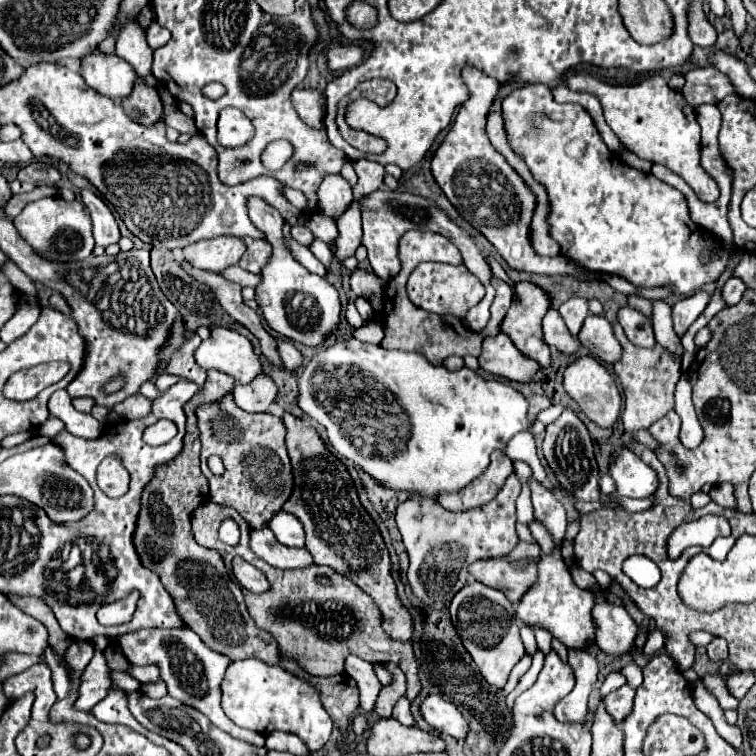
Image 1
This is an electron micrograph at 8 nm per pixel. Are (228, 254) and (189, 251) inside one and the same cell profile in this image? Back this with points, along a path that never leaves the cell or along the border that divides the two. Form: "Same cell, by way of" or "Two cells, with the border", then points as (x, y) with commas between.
Same cell, by way of (209, 257)

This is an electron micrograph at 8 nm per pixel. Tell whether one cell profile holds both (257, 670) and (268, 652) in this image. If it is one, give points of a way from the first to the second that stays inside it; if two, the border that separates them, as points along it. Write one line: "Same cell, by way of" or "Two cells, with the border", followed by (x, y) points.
Two cells, with the border (231, 661), (257, 658), (269, 665), (280, 665), (283, 669), (294, 673), (294, 676), (298, 676), (298, 678), (305, 680), (312, 686)

